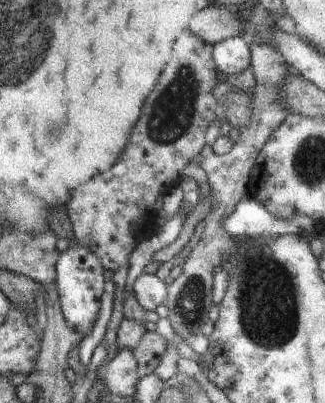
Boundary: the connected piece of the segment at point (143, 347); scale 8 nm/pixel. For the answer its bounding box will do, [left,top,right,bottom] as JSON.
[132,331,169,378]

